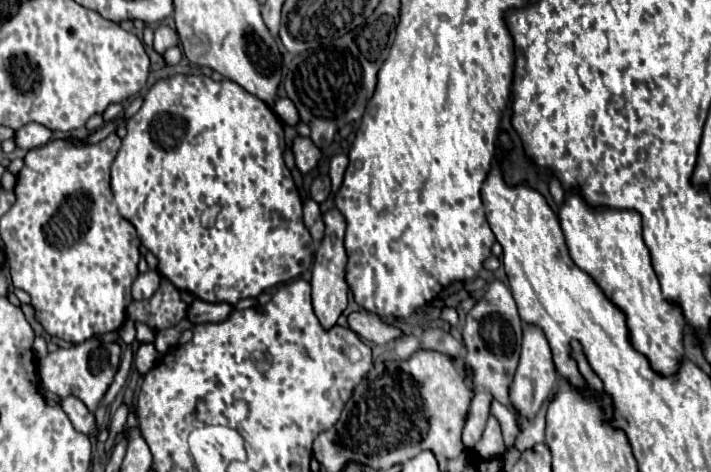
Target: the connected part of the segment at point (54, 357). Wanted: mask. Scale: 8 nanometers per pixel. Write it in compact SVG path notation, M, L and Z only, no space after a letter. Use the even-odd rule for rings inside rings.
M88 339L80 345L72 345L66 349L58 349L40 359L40 383L44 389L56 395L74 395L78 397L90 411L96 411L100 399L104 397L108 385L114 379L116 363L120 361L120 345L118 343L102 343L98 339Z

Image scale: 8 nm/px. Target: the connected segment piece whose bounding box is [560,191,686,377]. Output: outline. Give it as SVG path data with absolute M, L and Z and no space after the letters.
M572 191L560 209L560 225L566 235L572 261L586 271L624 315L630 343L648 361L654 373L670 377L678 373L684 361L686 319L680 307L664 299L658 277L650 263L650 251L642 239L642 219L636 211L590 209L582 197Z

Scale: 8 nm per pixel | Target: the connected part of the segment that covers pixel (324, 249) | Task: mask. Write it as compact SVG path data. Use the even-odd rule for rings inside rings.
M330 209L322 213L322 221L326 225L324 237L316 249L314 255L314 267L312 267L312 303L314 303L314 313L318 315L320 323L330 329L336 325L338 315L346 309L348 305L348 285L344 281L344 265L346 265L346 251L344 251L344 217L340 215L338 209Z

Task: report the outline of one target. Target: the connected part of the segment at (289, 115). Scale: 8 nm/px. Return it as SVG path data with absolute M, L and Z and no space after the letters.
M276 99L276 103L274 103L274 113L284 121L284 123L288 123L288 125L296 125L298 123L298 111L296 111L296 107L292 105L292 101L290 99Z

